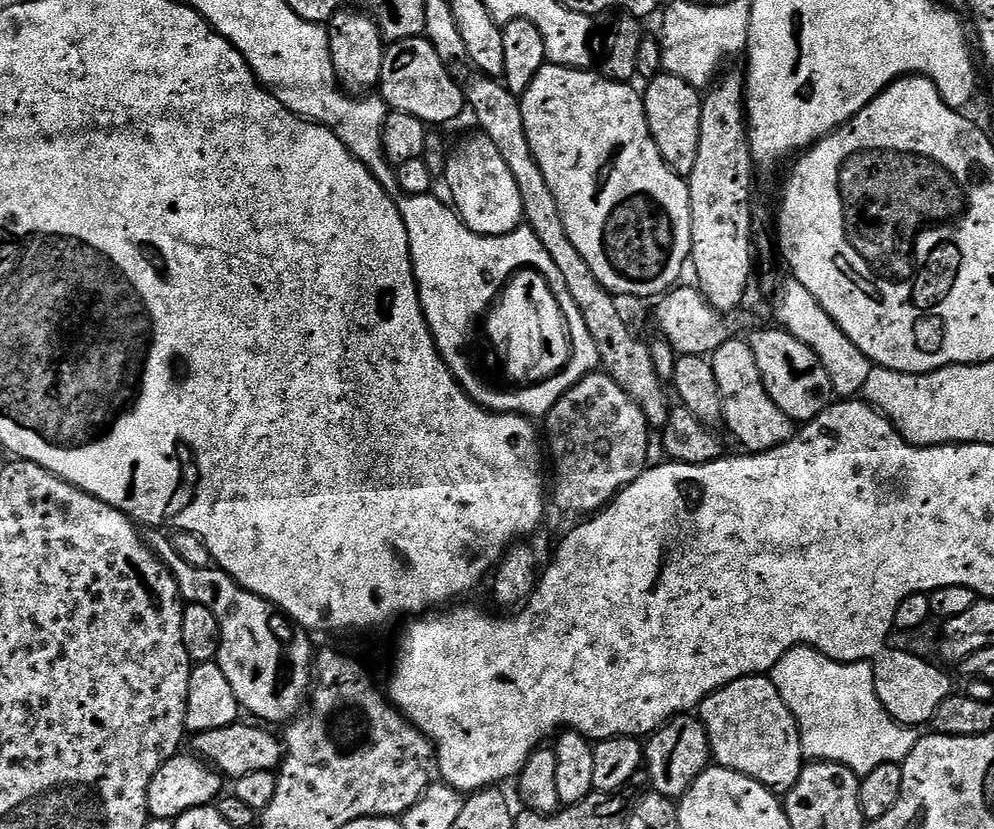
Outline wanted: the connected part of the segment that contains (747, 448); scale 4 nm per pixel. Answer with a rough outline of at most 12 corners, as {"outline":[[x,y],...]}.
{"outline":[[747,339],[710,359],[723,427],[745,453],[776,448],[794,421],[766,394]]}

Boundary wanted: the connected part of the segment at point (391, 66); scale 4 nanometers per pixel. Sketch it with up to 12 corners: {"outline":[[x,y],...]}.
{"outline":[[424,35],[384,49],[378,95],[429,126],[466,112],[465,89]]}

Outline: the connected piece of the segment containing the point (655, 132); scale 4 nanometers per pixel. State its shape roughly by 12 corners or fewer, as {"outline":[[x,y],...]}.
{"outline":[[661,74],[642,95],[670,170],[698,162],[704,105],[694,86]]}

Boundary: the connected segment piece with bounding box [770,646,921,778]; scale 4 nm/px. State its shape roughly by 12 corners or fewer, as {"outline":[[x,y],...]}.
{"outline":[[790,649],[772,667],[809,761],[862,778],[920,741],[869,663]]}

